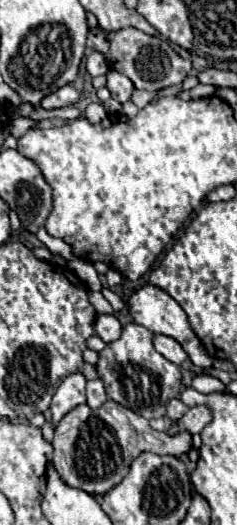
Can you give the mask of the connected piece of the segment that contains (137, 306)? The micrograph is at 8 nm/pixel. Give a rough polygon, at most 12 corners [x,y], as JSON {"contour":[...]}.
{"contour":[[145,285],[129,299],[135,323],[173,337],[201,369],[213,365],[187,313]]}

